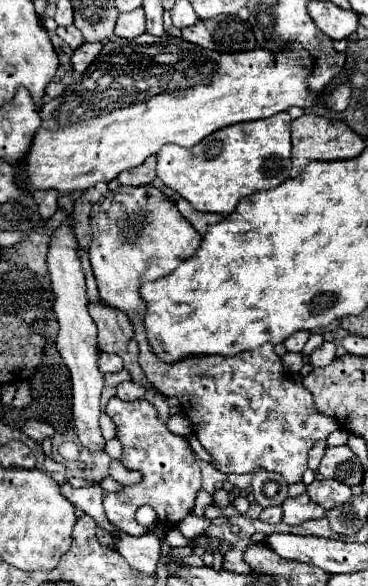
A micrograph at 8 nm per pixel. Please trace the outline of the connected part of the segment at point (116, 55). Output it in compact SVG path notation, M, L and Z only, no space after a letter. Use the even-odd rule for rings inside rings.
M143 33L135 39L111 35L97 59L65 87L69 93L51 99L41 109L43 123L35 131L27 155L29 161L25 163L29 191L85 191L99 181L109 183L119 173L141 165L167 143L189 149L213 131L235 123L263 119L287 111L293 105L305 109L321 101L335 113L345 111L351 99L349 83L337 85L331 93L313 93L307 85L311 69L311 55L297 43L287 43L277 53L261 47L241 53L217 53L171 35L153 37ZM73 123L77 123L77 127L69 127Z

